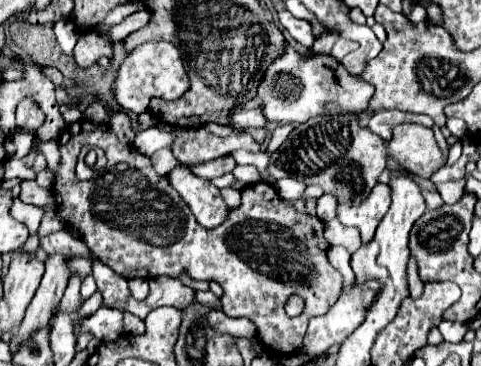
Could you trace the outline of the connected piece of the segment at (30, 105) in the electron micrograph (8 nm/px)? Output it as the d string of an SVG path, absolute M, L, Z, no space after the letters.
M22 100L16 108L16 128L22 132L36 132L44 124L44 114L32 100Z

